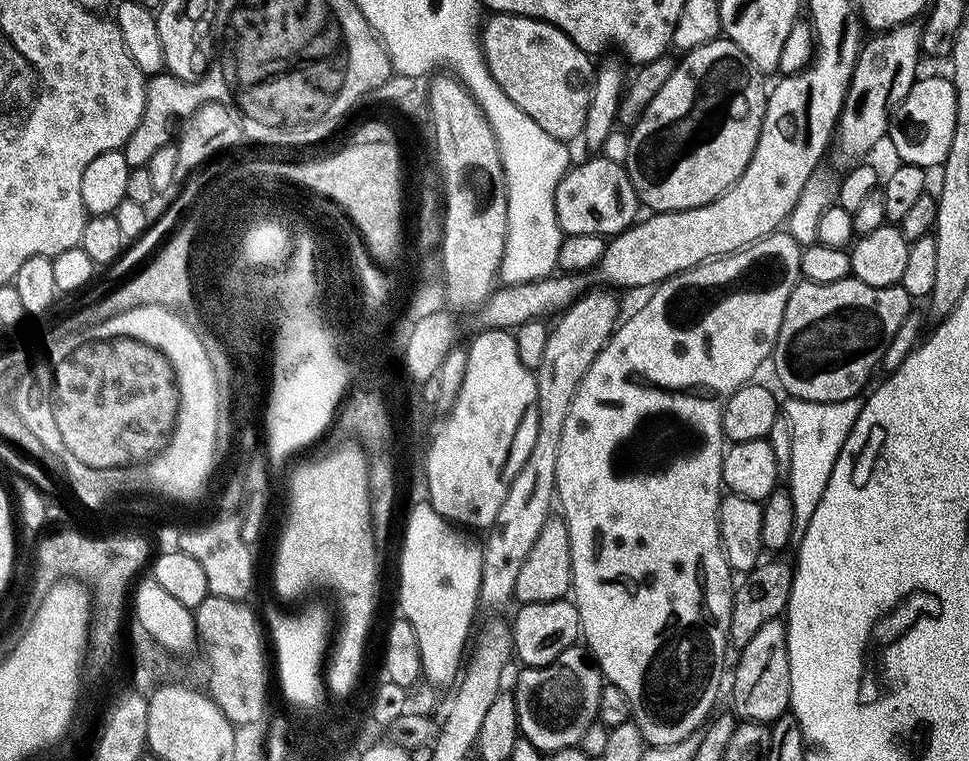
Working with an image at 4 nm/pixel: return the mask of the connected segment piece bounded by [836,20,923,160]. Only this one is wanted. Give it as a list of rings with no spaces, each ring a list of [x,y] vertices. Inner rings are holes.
[[[908,21],[897,28],[887,29],[861,45],[856,56],[855,68],[852,71],[851,82],[848,84],[847,94],[844,97],[844,108],[837,120],[836,147],[849,160],[860,160],[867,157],[873,144],[887,135],[891,114],[897,105],[904,100],[906,94],[913,88],[919,74],[918,66],[922,61],[921,30],[923,25],[919,21]]]

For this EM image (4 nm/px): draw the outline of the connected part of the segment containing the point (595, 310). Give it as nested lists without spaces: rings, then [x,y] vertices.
[[[604,290],[608,292],[588,292],[585,291],[576,301],[559,313],[558,319],[560,320],[555,325],[551,325],[548,337],[546,338],[546,351],[542,354],[542,362],[538,367],[534,369],[536,374],[536,385],[538,386],[538,438],[534,441],[534,450],[530,450],[530,458],[526,458],[526,464],[522,466],[522,470],[518,470],[518,478],[514,478],[514,482],[510,482],[510,490],[506,494],[506,502],[502,502],[502,507],[498,510],[498,518],[494,518],[491,528],[487,529],[486,535],[488,536],[482,540],[482,572],[481,572],[481,586],[479,603],[485,608],[500,608],[507,600],[513,599],[512,591],[514,590],[514,582],[518,582],[518,570],[522,570],[522,562],[526,562],[526,554],[530,554],[530,546],[534,546],[535,540],[538,538],[539,532],[542,531],[542,526],[548,521],[550,513],[554,508],[554,497],[556,494],[556,467],[558,466],[558,446],[562,442],[562,426],[566,426],[566,414],[570,414],[570,402],[574,402],[574,394],[578,390],[578,386],[582,382],[582,378],[586,374],[586,370],[590,370],[590,366],[594,362],[594,358],[604,348],[604,343],[612,337],[612,333],[616,331],[618,327],[618,319],[616,315],[620,312],[620,304],[616,301],[617,293],[612,290]]]

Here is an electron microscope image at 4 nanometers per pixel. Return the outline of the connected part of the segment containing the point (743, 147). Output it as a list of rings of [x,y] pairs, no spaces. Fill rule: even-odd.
[[[717,38],[699,45],[697,48],[685,51],[682,59],[677,63],[674,74],[670,74],[670,78],[666,78],[666,83],[662,85],[662,90],[658,90],[658,94],[654,94],[654,98],[650,102],[650,106],[646,106],[642,118],[637,124],[631,125],[630,128],[632,137],[628,140],[626,167],[630,182],[636,191],[637,201],[643,207],[645,204],[648,210],[653,213],[681,212],[698,206],[706,206],[710,201],[718,199],[721,194],[727,192],[732,187],[732,183],[744,173],[750,158],[754,154],[754,150],[758,146],[758,134],[760,133],[762,118],[766,114],[766,106],[768,105],[768,92],[766,91],[766,84],[764,88],[764,80],[765,77],[752,65],[750,58],[746,58],[746,54],[742,54],[742,50],[738,50],[736,43],[727,38]]]

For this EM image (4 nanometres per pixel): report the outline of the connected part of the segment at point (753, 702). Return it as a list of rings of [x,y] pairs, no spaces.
[[[780,618],[771,619],[758,628],[744,648],[739,649],[739,658],[732,676],[733,713],[751,723],[773,723],[785,715],[791,707],[790,662],[786,646],[787,625]]]

